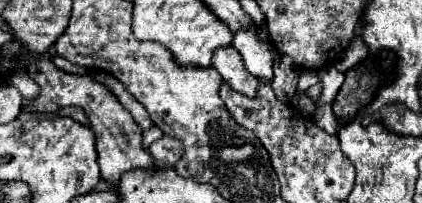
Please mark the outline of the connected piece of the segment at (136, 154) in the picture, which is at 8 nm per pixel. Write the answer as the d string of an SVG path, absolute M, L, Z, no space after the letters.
M37 59L25 67L29 77L39 85L39 97L33 101L23 99L21 113L55 113L61 107L67 105L79 105L85 109L89 117L89 127L97 137L97 153L99 153L99 167L101 167L101 179L115 187L119 183L119 177L125 171L133 169L149 169L155 167L153 157L141 147L141 127L133 121L131 113L117 101L113 93L103 83L97 83L89 75L75 75L65 73L53 65L49 59Z

